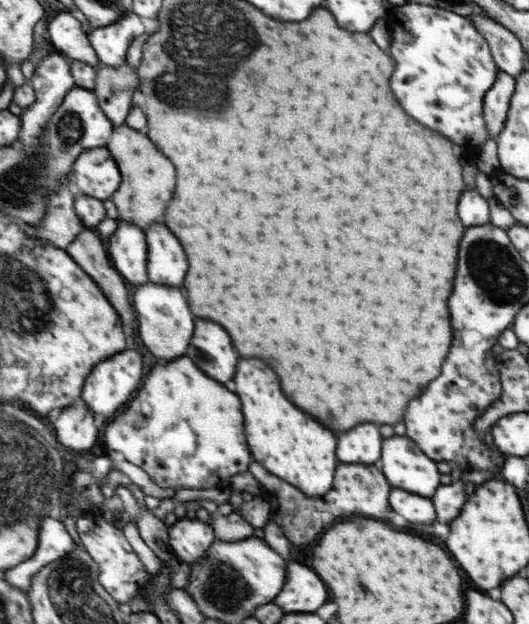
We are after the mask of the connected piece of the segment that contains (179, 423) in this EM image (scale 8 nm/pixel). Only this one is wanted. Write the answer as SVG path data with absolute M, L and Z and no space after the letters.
M190 357L156 367L146 377L146 385L132 405L118 413L112 427L106 429L106 439L108 449L122 452L126 459L143 467L163 488L232 488L234 475L249 471L248 465L252 461L238 395L220 381L208 377Z

